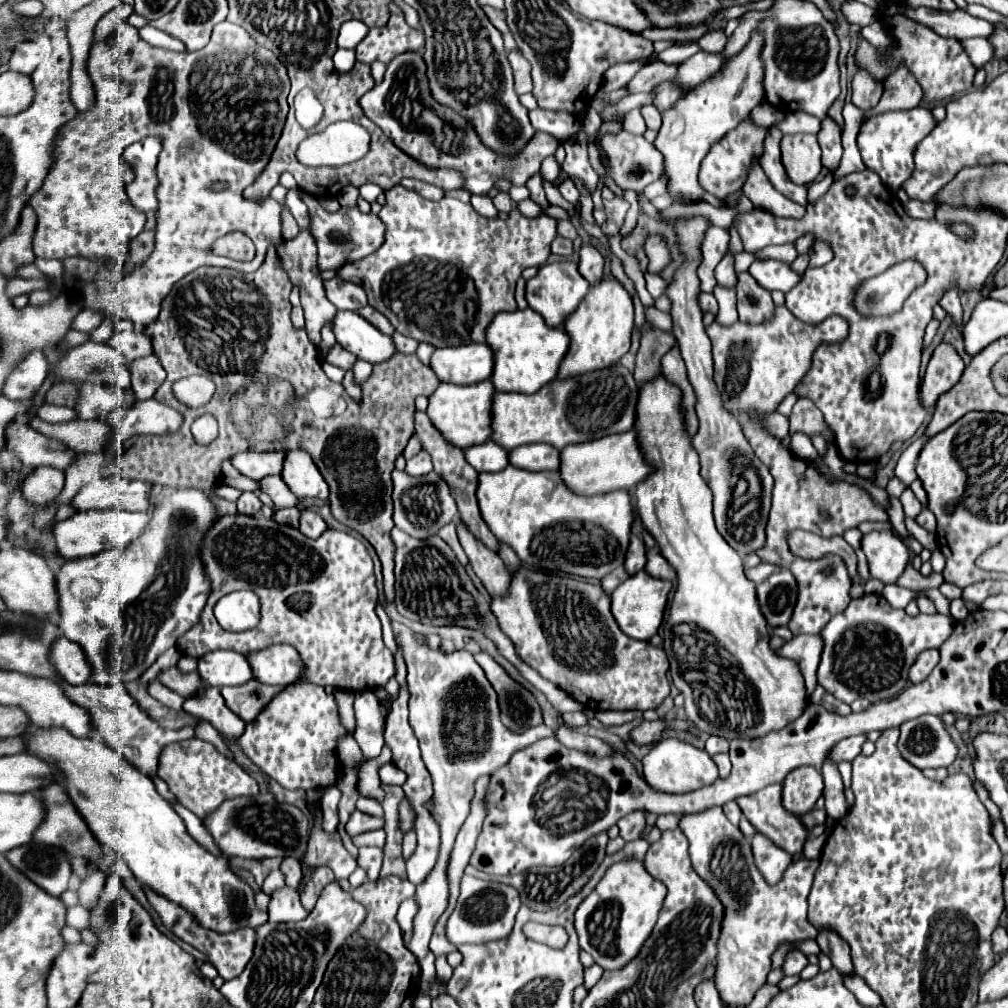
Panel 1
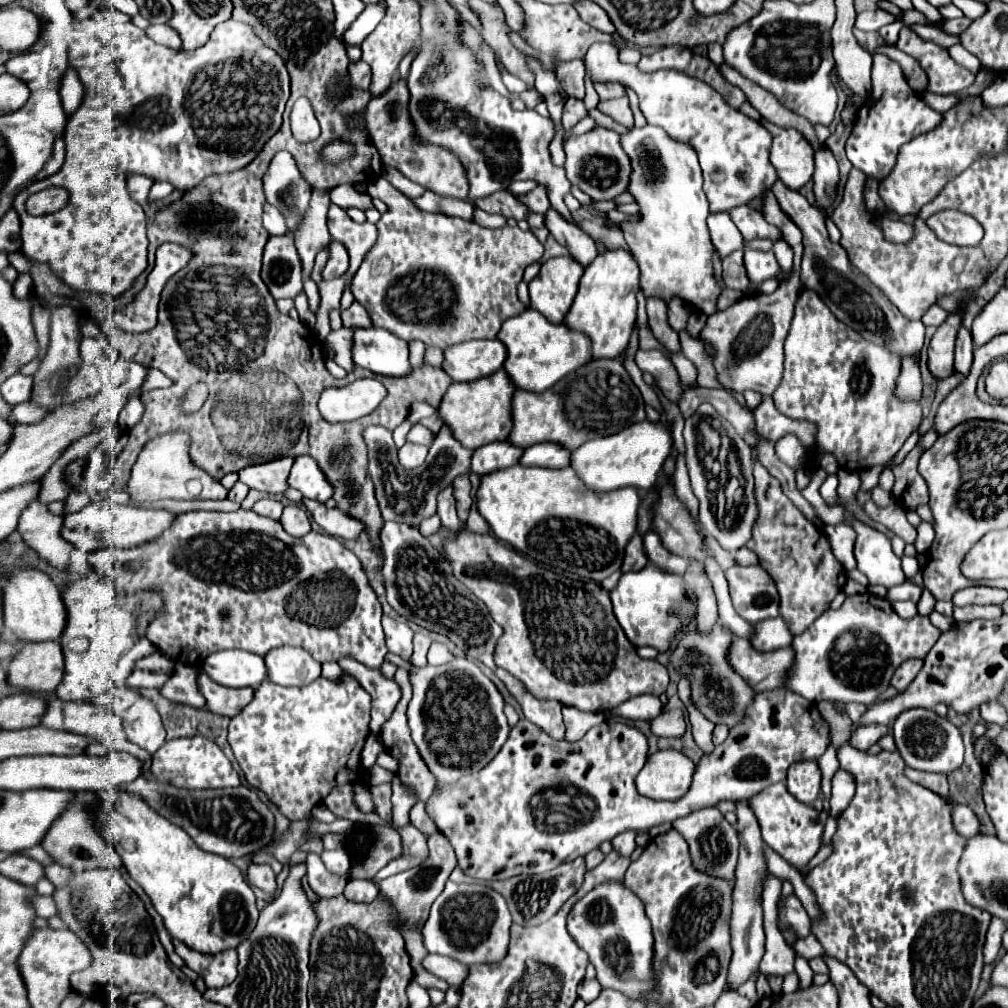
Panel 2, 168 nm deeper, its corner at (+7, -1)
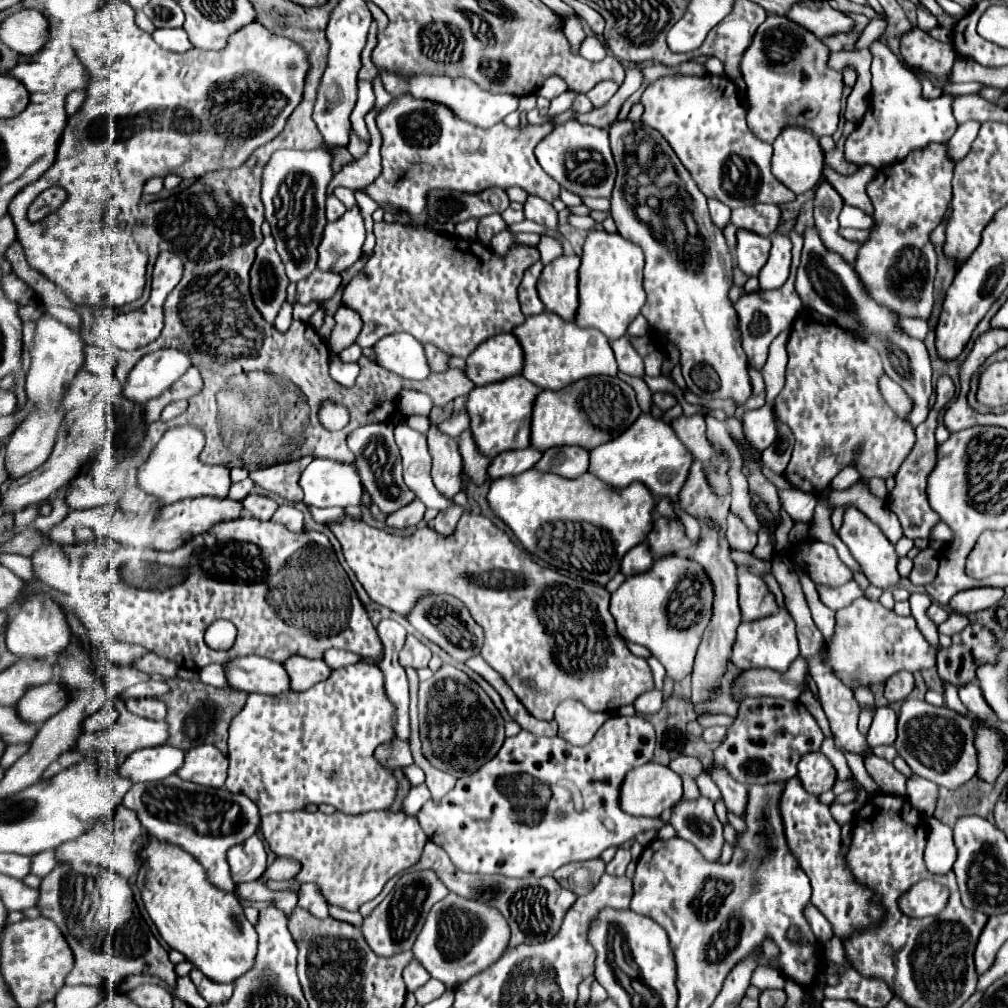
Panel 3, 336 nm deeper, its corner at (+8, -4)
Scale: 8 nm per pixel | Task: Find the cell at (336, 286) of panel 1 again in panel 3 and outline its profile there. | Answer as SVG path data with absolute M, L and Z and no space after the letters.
M354 207L354 209L346 211L344 217L340 217L338 221L326 225L324 237L322 237L320 247L318 247L318 269L342 273L344 269L354 265L362 257L362 243L364 243L364 239L366 239L366 231L364 231L362 215L360 215L358 207Z

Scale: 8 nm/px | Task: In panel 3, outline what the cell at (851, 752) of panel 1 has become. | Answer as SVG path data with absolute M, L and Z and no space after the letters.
M890 707L876 709L874 721L866 735L868 747L874 749L878 745L892 745L896 739L896 721L898 721L898 715Z

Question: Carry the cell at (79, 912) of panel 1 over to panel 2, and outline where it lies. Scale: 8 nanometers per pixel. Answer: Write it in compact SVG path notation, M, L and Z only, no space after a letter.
M35 894L31 898L31 906L35 910L37 916L41 918L51 918L57 914L57 906L53 906L53 898L51 896L41 896L41 894Z

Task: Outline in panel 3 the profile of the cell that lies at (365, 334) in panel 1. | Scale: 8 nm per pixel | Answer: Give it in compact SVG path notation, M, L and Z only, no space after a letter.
M394 333L380 339L374 345L374 351L376 363L380 363L380 367L404 379L422 381L430 373L422 343L408 333Z

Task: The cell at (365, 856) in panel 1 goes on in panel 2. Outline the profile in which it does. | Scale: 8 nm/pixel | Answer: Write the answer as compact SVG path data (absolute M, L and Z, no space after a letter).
M349 878L347 886L343 890L343 896L349 902L361 902L361 904L369 904L375 900L377 896L377 886L371 884L369 880L357 880L357 878Z

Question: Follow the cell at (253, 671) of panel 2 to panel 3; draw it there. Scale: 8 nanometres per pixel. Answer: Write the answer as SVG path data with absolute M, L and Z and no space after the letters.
M258 655L234 657L232 661L226 661L222 667L228 685L244 693L278 695L290 689L288 675L282 663L276 663L272 659L264 659Z

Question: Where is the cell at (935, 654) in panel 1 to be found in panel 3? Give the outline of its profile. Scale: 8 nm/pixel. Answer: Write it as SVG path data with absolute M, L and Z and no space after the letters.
M900 671L900 673L894 673L888 681L886 681L886 699L890 703L894 701L904 701L914 689L914 675L908 673L908 671Z

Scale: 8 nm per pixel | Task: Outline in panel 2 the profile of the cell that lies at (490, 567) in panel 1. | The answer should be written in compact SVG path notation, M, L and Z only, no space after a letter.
M449 484L447 488L443 488L437 494L437 514L439 514L445 528L449 528L449 530L461 530L463 528L463 522L457 518L457 512L455 512L453 484Z

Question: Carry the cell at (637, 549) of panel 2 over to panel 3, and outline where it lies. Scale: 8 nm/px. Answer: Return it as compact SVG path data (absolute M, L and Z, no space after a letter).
M644 541L644 543L632 547L632 549L626 553L626 557L622 559L622 573L624 573L626 577L638 575L638 573L648 571L652 565L654 565L654 555L650 553L648 543Z

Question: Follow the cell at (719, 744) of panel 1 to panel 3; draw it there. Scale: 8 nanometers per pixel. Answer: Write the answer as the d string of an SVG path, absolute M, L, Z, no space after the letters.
M708 727L708 729L704 729L702 739L708 743L720 743L724 739L724 735L726 735L726 727Z

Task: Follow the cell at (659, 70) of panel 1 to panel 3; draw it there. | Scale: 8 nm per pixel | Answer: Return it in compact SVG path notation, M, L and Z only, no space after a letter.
M600 81L598 85L594 85L586 95L588 95L588 99L594 103L594 107L602 107L602 105L606 105L610 99L612 99L612 95L618 91L618 85L614 83L614 81Z

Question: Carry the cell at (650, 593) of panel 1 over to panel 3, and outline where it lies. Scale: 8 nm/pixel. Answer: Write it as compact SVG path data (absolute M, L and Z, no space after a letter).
M670 555L654 561L650 571L628 577L612 593L610 613L626 641L648 647L664 665L666 675L682 681L692 673L696 649L712 617L712 585L696 561L684 555Z

